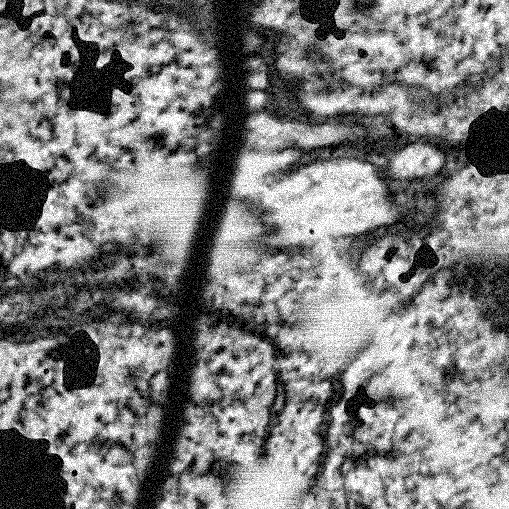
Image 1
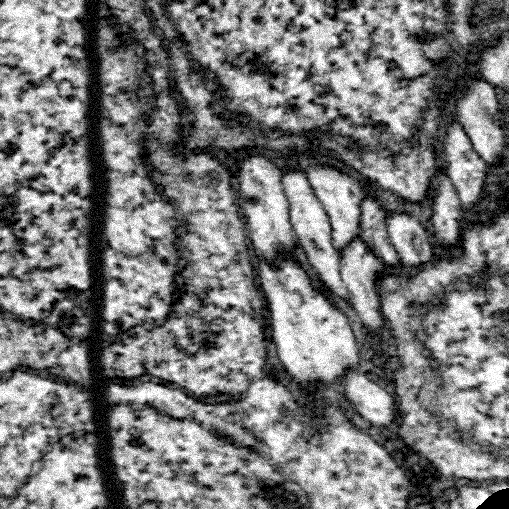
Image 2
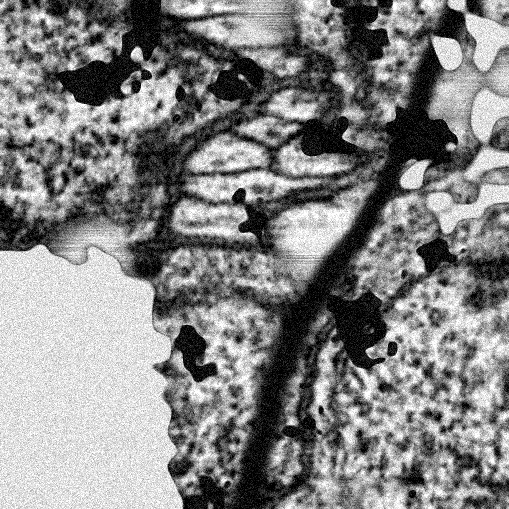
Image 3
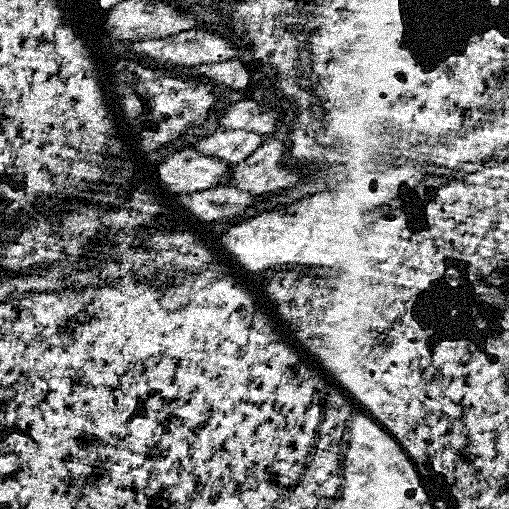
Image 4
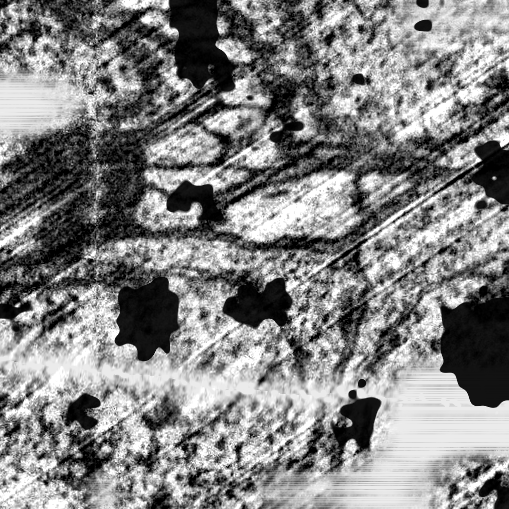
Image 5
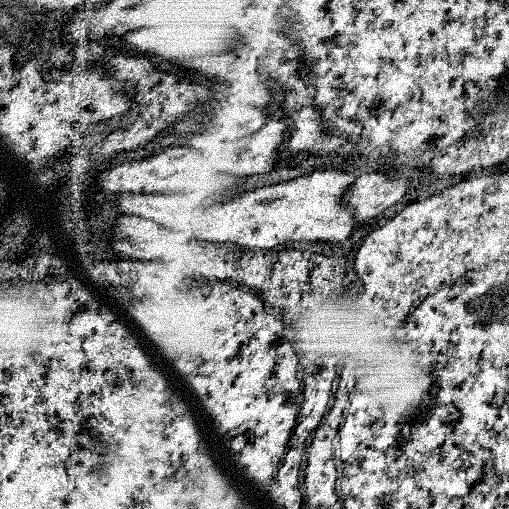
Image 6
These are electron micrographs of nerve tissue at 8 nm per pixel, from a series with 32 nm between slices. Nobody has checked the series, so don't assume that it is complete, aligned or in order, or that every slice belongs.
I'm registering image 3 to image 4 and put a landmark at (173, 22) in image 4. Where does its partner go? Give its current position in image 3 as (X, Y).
(206, 4)

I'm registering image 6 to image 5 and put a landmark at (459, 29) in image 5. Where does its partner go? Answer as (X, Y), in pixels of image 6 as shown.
(471, 24)

